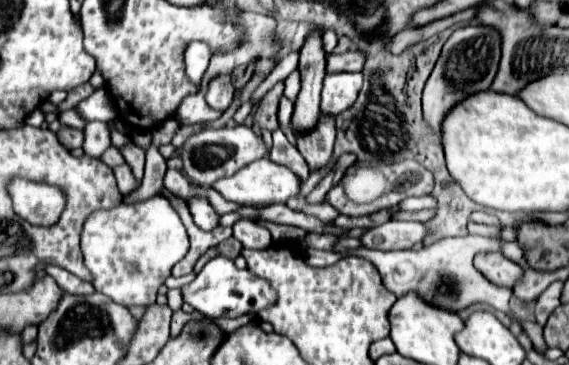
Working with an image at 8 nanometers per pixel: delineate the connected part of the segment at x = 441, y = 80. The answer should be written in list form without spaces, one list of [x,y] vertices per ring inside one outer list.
[[[470,24],[470,26],[454,30],[454,34],[448,38],[448,42],[442,48],[442,54],[426,82],[424,98],[422,98],[426,122],[434,128],[434,132],[440,134],[442,120],[454,104],[462,102],[470,94],[490,88],[498,72],[500,48],[502,48],[502,38],[498,36],[496,28],[490,28],[484,24]]]

